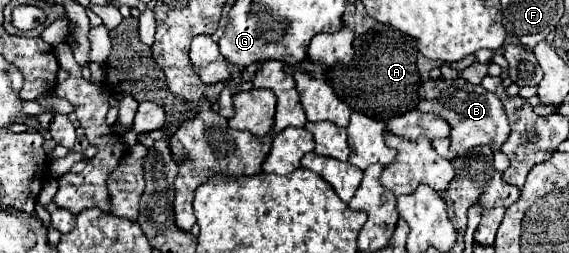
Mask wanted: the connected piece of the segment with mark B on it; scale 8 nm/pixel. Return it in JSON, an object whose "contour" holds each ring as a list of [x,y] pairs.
{"contour":[[[431,79],[419,87],[419,111],[435,113],[443,117],[451,125],[451,151],[455,155],[463,155],[469,149],[475,147],[491,147],[493,151],[501,149],[501,145],[509,137],[509,121],[505,117],[501,101],[485,91],[481,85],[471,85],[465,79],[453,79],[453,81],[441,81]]]}

